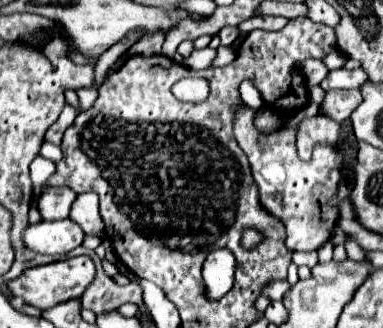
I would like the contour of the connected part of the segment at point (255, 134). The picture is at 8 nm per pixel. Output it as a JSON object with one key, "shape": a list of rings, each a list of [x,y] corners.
{"shape":[[[239,104],[233,116],[233,132],[237,144],[241,146],[241,150],[245,152],[251,164],[251,174],[259,188],[259,202],[271,216],[283,222],[285,246],[291,252],[319,250],[329,240],[337,220],[337,212],[327,206],[327,200],[335,194],[341,182],[343,154],[339,148],[332,148],[332,146],[343,149],[344,144],[317,144],[311,162],[303,162],[299,160],[295,150],[297,128],[277,128],[269,134],[263,134],[255,128],[255,116],[257,110],[249,108],[247,104]]]}

